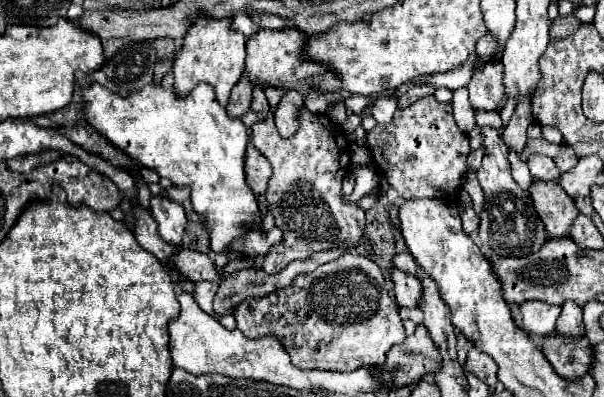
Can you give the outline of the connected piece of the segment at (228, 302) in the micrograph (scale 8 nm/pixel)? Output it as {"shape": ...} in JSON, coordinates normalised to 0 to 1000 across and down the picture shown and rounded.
{"shape":[[[560,620],[560,625],[550,625],[550,630],[540,630],[540,635],[523,635],[520,645],[507,650],[507,655],[487,655],[480,660],[467,685],[460,690],[440,690],[437,680],[430,675],[411,675],[411,680],[397,680],[397,685],[387,685],[387,690],[374,690],[361,736],[358,736],[358,751],[354,751],[354,786],[358,791],[384,791],[387,771],[397,766],[401,756],[407,751],[424,751],[424,746],[437,746],[437,741],[447,741],[454,736],[457,725],[467,725],[467,720],[477,720],[497,685],[517,685],[523,670],[530,665],[540,665],[560,645],[566,645],[573,635],[573,620]]]}

